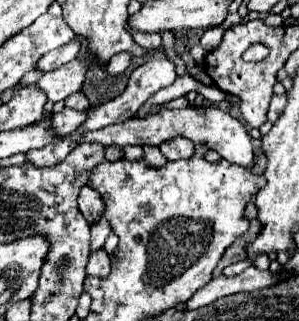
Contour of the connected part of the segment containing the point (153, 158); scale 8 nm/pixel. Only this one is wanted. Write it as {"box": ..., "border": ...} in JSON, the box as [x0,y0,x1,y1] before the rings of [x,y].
{"box":[144,146,166,166],"border":[[[144,146],[144,160],[150,166],[164,166],[166,164],[166,158],[162,156],[158,146]]]}

